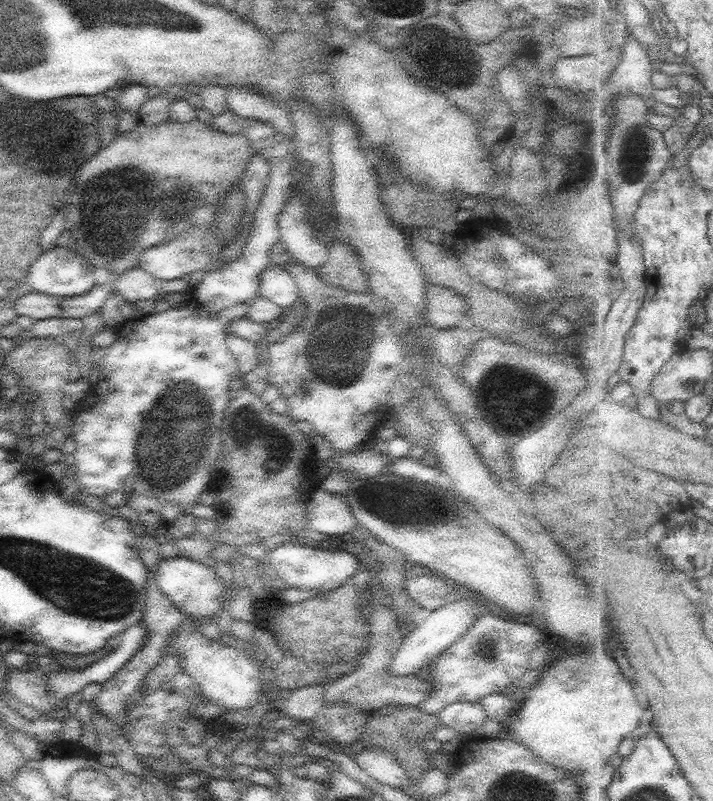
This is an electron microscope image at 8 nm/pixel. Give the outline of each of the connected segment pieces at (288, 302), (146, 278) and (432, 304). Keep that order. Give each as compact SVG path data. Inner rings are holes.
M275 265L264 270L260 294L285 309L300 301L300 289L288 268L277 268Z
M138 267L118 277L120 279L115 283L116 290L132 304L156 298L162 287L162 282L158 278Z
M428 284L424 319L431 327L442 330L454 328L467 313L468 303L463 294L442 285Z

